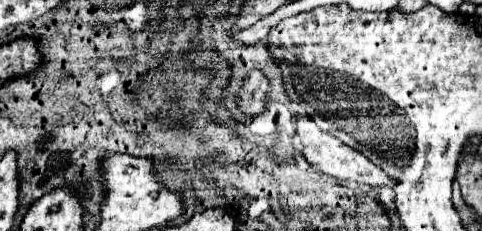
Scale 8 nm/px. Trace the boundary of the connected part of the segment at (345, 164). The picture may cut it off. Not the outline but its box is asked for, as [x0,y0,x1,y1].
[296,116,396,188]

